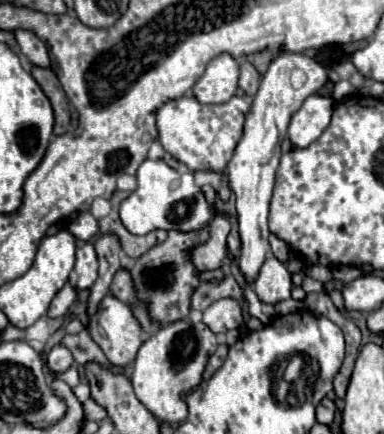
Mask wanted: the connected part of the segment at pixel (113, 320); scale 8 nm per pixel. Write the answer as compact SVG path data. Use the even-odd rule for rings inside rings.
M113 294L101 300L99 310L91 318L89 334L105 352L107 360L121 368L133 364L141 346L141 326L133 310Z

